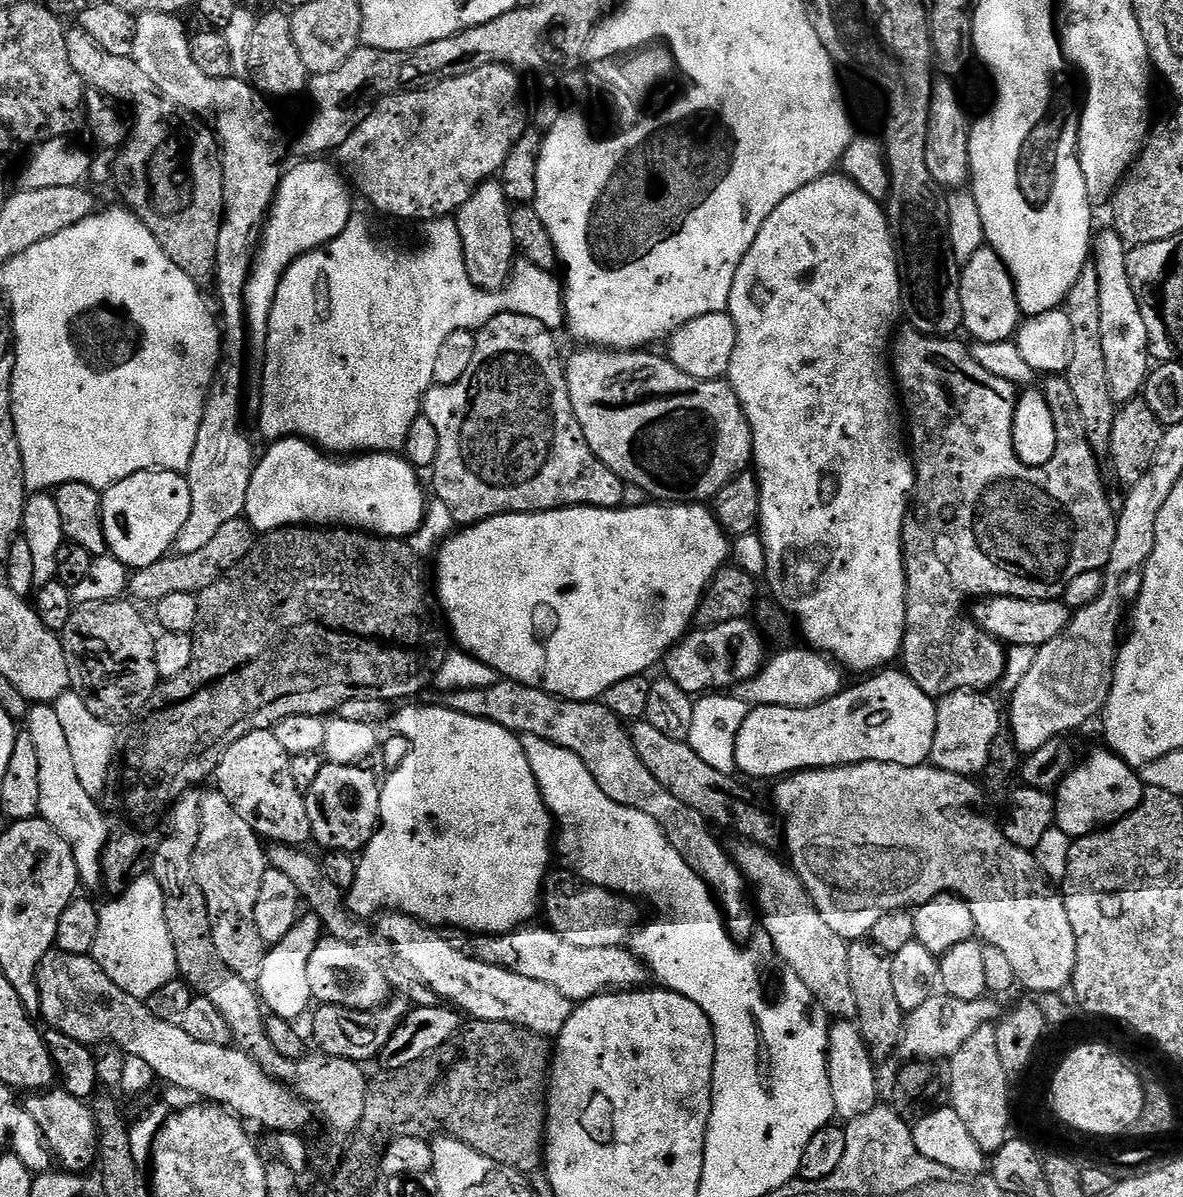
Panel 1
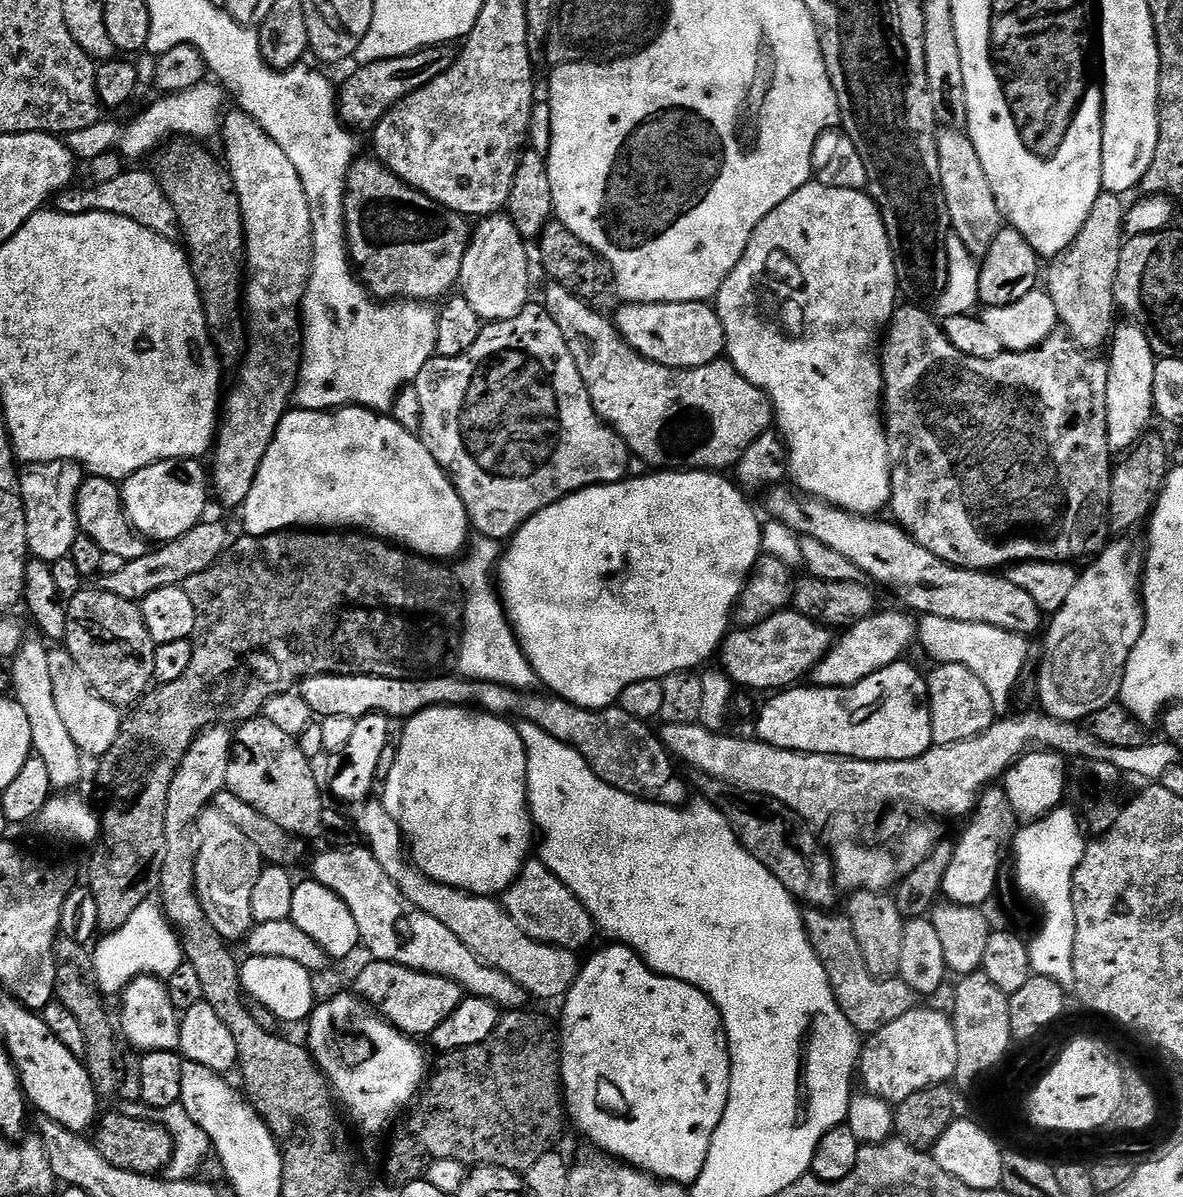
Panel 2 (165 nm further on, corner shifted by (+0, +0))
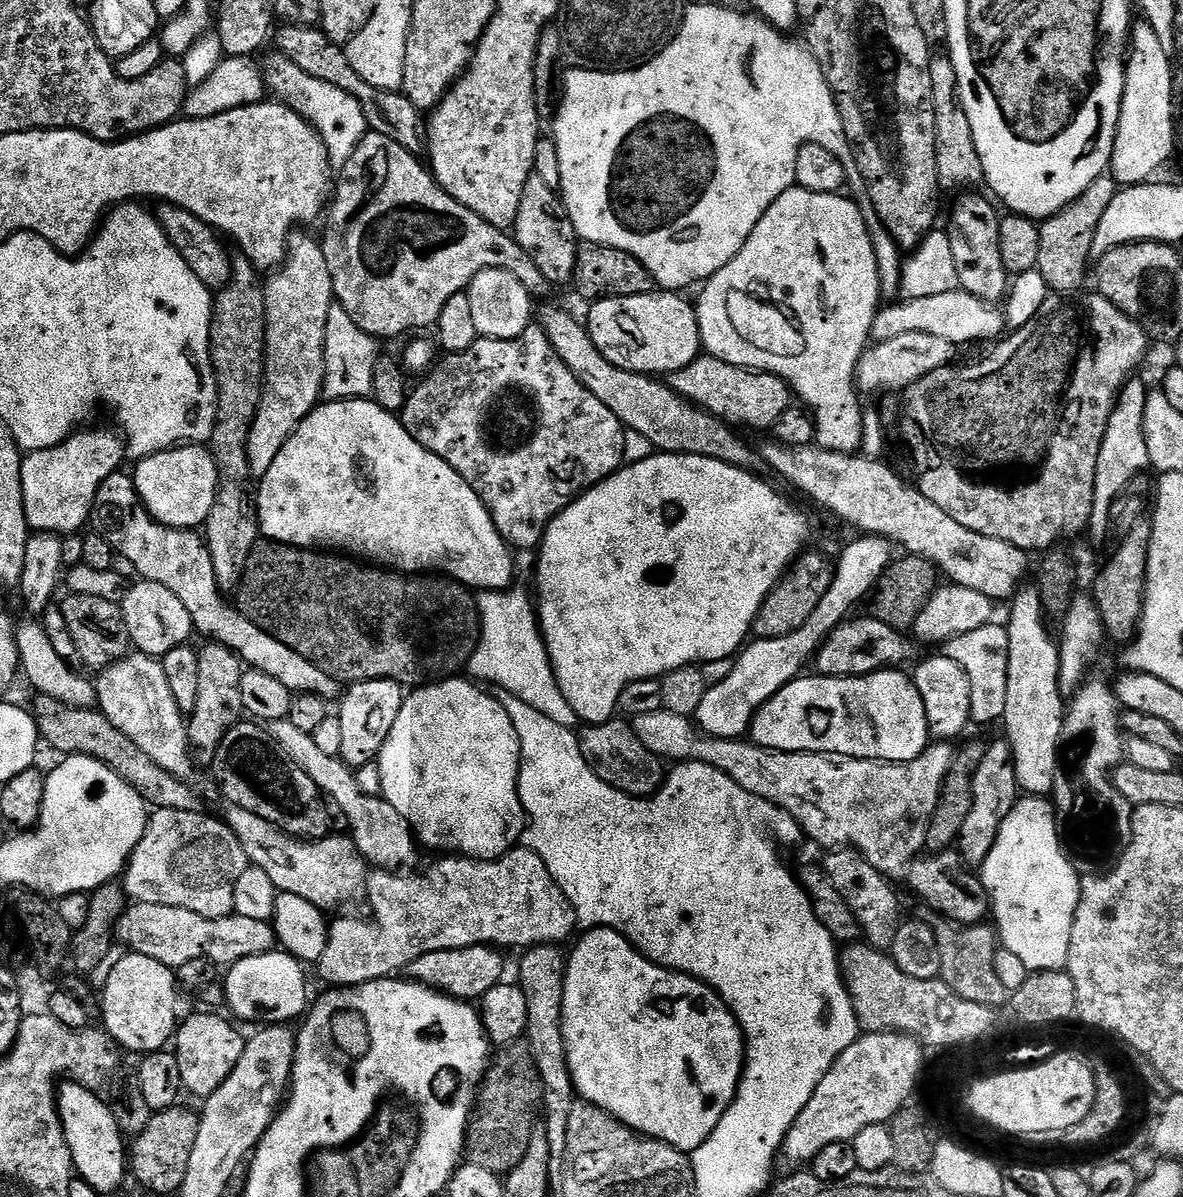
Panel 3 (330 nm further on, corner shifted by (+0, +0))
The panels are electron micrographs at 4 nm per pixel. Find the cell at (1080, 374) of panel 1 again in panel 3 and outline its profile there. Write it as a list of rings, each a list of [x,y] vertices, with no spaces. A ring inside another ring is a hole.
[[[1111,174],[1097,178],[1073,204],[1067,204],[1056,216],[1040,224],[1042,246],[1038,246],[1035,271],[1040,272],[1049,289],[1056,294],[1076,294],[1085,287],[1084,279],[1090,276],[1091,247],[1102,214],[1109,209],[1118,191],[1118,183]]]

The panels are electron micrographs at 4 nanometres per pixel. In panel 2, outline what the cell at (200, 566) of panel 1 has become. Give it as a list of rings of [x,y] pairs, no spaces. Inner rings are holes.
[[[208,523],[195,524],[186,534],[153,547],[146,554],[142,554],[142,558],[124,561],[122,570],[101,575],[98,587],[103,592],[118,594],[118,598],[139,602],[154,590],[162,590],[166,586],[180,586],[194,574],[202,574],[202,570],[210,567],[230,547],[227,530],[220,524]]]

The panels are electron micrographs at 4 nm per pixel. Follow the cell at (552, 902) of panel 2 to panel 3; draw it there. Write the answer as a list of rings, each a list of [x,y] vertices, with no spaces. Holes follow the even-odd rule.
[[[517,846],[511,852],[507,852],[505,856],[499,856],[497,860],[474,860],[465,858],[459,854],[448,854],[440,860],[437,864],[432,864],[428,868],[428,873],[425,876],[404,876],[408,874],[397,874],[392,870],[376,870],[368,876],[368,895],[366,897],[367,903],[372,903],[372,920],[332,920],[328,929],[328,941],[326,942],[326,950],[322,950],[322,958],[318,962],[318,969],[320,968],[320,976],[328,983],[328,986],[339,986],[342,988],[354,988],[357,984],[369,984],[371,980],[386,980],[395,977],[397,974],[403,973],[407,969],[410,962],[414,962],[414,958],[422,958],[422,954],[430,954],[434,950],[458,950],[459,948],[469,948],[475,944],[487,944],[489,946],[499,946],[501,949],[509,950],[508,948],[516,947],[519,950],[527,950],[535,948],[537,944],[555,944],[557,946],[563,945],[564,939],[571,934],[572,931],[577,931],[578,925],[576,922],[576,911],[572,909],[572,903],[566,898],[566,894],[562,894],[562,890],[558,886],[558,882],[554,882],[554,878],[550,874],[550,870],[546,870],[546,862],[542,862],[542,858],[538,854],[534,854],[529,848]]]

